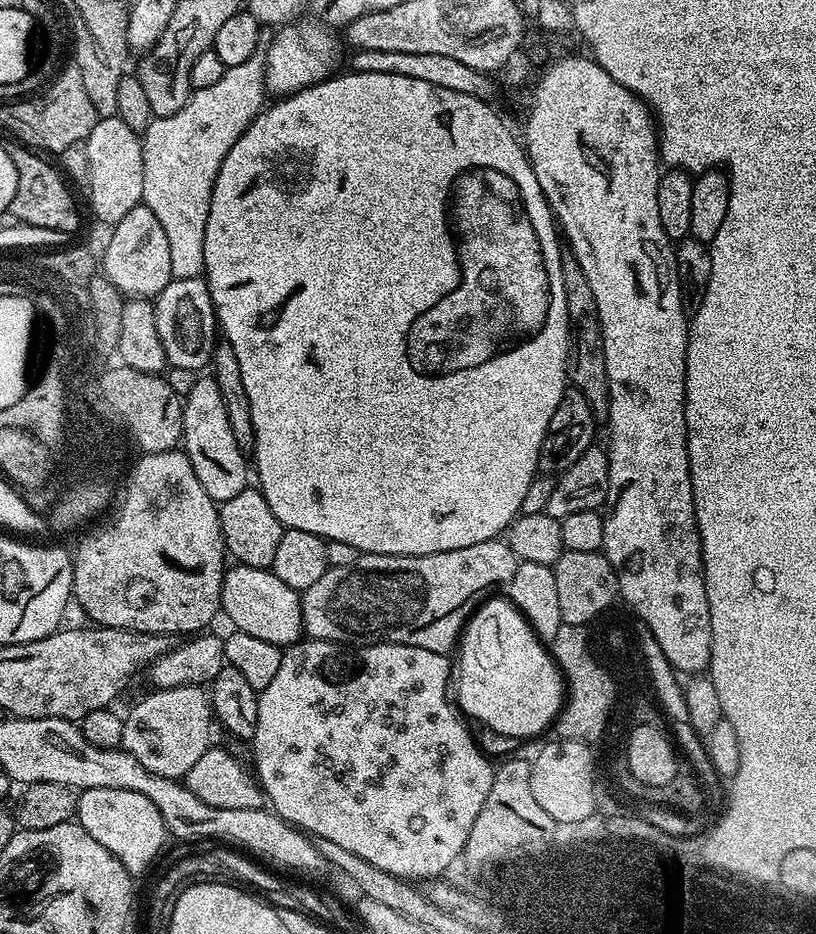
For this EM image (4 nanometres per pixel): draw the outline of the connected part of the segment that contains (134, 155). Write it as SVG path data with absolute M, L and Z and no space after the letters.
M117 115L106 116L97 119L94 130L90 130L84 144L88 159L86 189L92 199L92 212L102 223L115 226L144 198L144 145L141 137Z

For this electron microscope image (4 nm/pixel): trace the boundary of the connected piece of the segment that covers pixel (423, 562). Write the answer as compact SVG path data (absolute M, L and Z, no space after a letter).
M503 539L478 542L474 546L462 546L462 550L446 550L421 556L387 556L366 552L350 566L329 567L318 582L302 592L302 622L304 632L314 640L334 640L351 645L353 642L378 644L405 644L422 646L422 650L434 650L445 654L457 647L462 629L471 615L496 592L514 578L518 561L514 550Z

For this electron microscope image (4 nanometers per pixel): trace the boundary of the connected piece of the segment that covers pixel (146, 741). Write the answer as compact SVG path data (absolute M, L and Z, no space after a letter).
M200 686L158 688L149 693L123 717L121 745L146 770L171 780L183 778L210 746L214 717L209 693Z

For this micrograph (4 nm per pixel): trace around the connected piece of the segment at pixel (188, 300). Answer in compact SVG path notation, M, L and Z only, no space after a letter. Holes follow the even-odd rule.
M194 278L172 279L154 298L156 326L162 350L168 364L174 368L185 368L191 372L209 363L218 343L216 311L210 298L207 280ZM217 336L217 337L216 337Z

